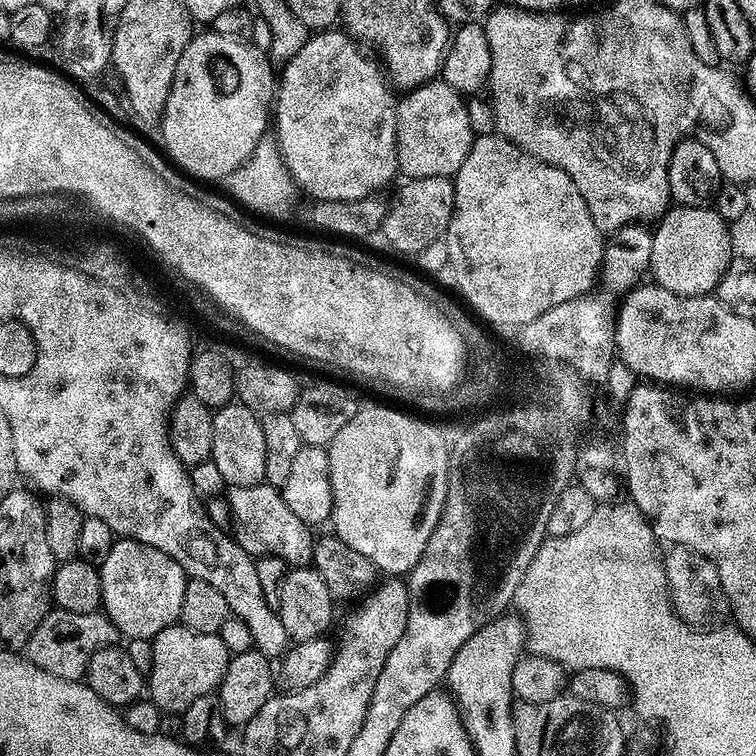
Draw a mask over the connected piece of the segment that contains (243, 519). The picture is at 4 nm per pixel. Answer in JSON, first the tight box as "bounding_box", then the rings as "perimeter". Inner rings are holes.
{"bounding_box":[226,482,313,566],"perimeter":[[[261,482],[254,486],[229,487],[226,492],[226,499],[230,509],[231,527],[236,527],[234,539],[240,543],[242,550],[246,550],[253,558],[256,558],[261,555],[261,544],[265,553],[282,558],[285,565],[308,566],[313,563],[313,529],[304,524],[302,518],[298,518],[298,514],[294,514],[294,510],[290,510],[290,506],[286,506],[281,489],[272,488],[267,482]]]}

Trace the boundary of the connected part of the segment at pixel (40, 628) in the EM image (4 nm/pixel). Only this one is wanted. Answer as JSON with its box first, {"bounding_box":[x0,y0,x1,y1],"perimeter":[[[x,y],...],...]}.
{"bounding_box":[26,607,121,681],"perimeter":[[[53,607],[38,622],[26,645],[26,659],[34,666],[58,678],[83,681],[88,675],[90,658],[100,648],[111,648],[121,639],[121,632],[112,625],[103,611],[74,614],[70,610]]]}

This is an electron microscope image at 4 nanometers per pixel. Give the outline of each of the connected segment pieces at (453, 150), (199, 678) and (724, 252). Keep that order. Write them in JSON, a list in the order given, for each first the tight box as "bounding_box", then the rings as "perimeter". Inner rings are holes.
[{"bounding_box":[396,78,474,180],"perimeter":[[[433,78],[427,84],[419,84],[407,93],[405,100],[396,105],[396,167],[409,180],[455,177],[466,154],[472,149],[474,133],[470,126],[470,114],[465,97],[454,91],[443,79]]]},{"bounding_box":[146,622,230,713],"perimeter":[[[177,622],[152,637],[154,662],[146,674],[146,692],[161,713],[183,713],[194,702],[194,698],[211,696],[220,687],[220,679],[230,659],[226,646],[222,646],[219,635],[198,634]]]},{"bounding_box":[650,206,734,296],"perimeter":[[[672,206],[659,217],[652,233],[653,254],[650,272],[656,275],[655,283],[679,296],[706,296],[715,289],[728,264],[734,259],[729,236],[729,225],[708,206]]]}]

